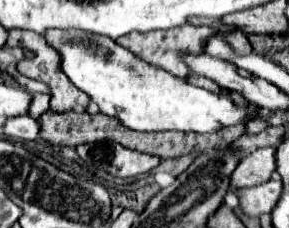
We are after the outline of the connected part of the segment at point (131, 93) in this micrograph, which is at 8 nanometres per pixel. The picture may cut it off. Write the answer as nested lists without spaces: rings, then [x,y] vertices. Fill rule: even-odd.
[[[49,29],[45,33],[49,45],[59,49],[63,59],[63,71],[77,89],[87,93],[93,107],[105,115],[119,117],[119,121],[137,131],[195,131],[207,133],[227,125],[235,125],[247,117],[245,107],[237,107],[225,95],[215,95],[205,89],[197,89],[185,79],[173,77],[163,69],[157,69],[119,47],[115,41],[103,35],[85,33],[77,29],[59,31]]]

